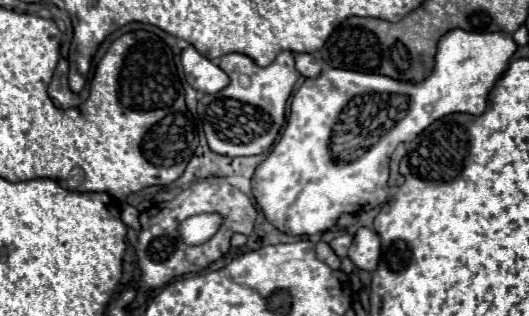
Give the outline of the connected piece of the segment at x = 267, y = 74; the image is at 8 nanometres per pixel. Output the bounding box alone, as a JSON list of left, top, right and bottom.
[198,51,298,157]

